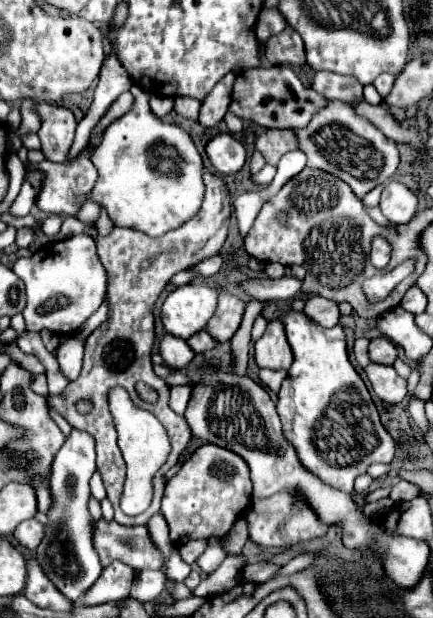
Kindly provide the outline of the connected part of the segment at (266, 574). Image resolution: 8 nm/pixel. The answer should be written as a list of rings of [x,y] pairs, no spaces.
[[[258,561],[246,565],[242,570],[242,578],[253,583],[264,583],[276,576],[281,567],[273,565],[267,561]]]

